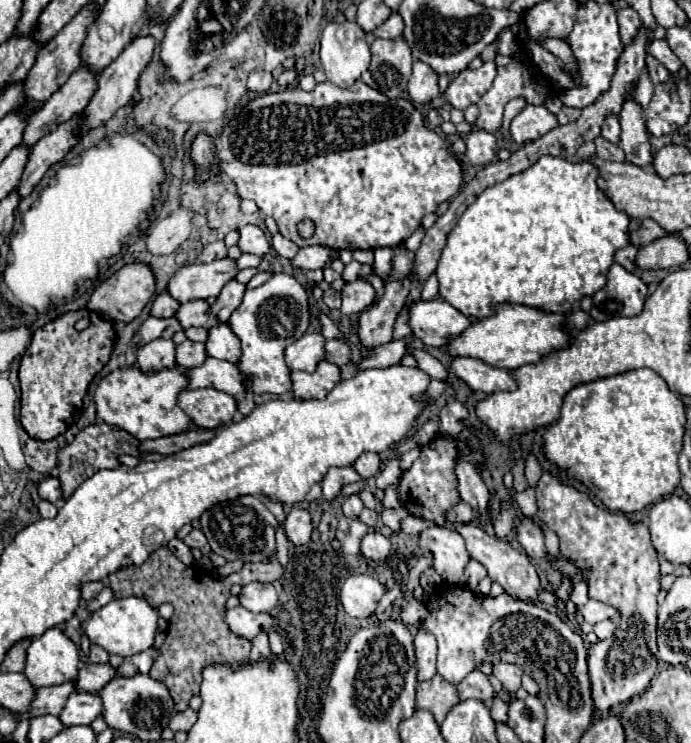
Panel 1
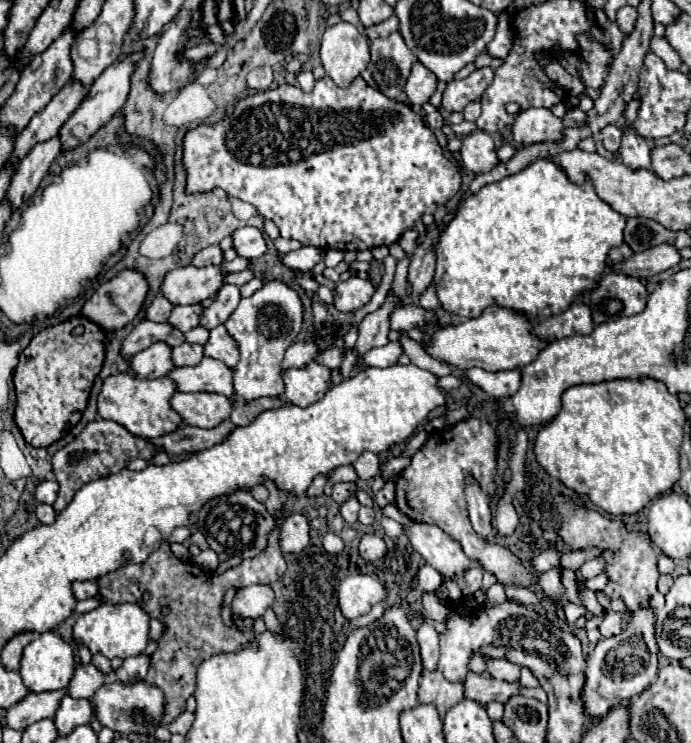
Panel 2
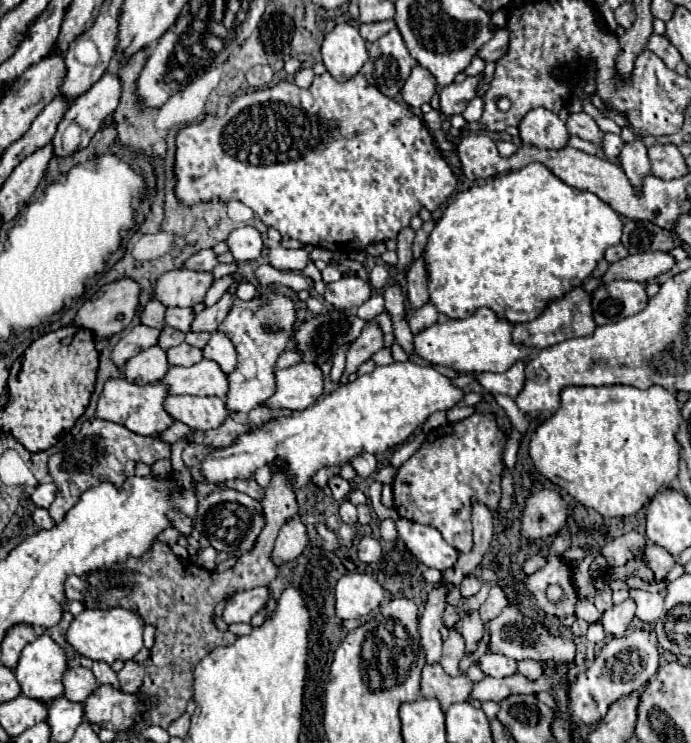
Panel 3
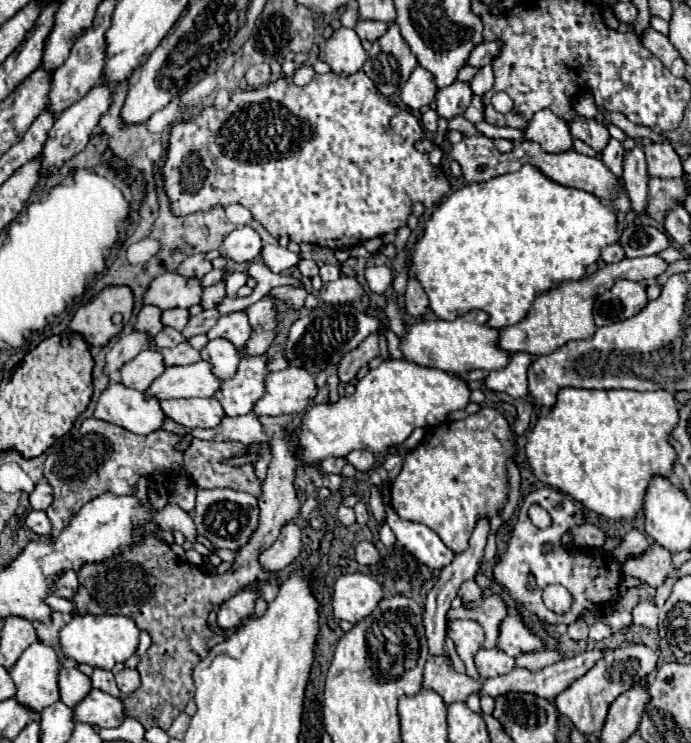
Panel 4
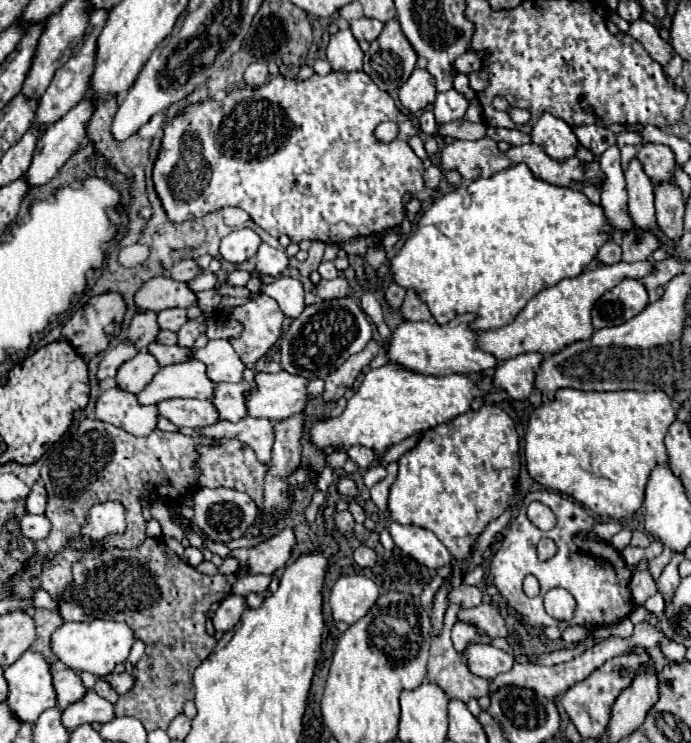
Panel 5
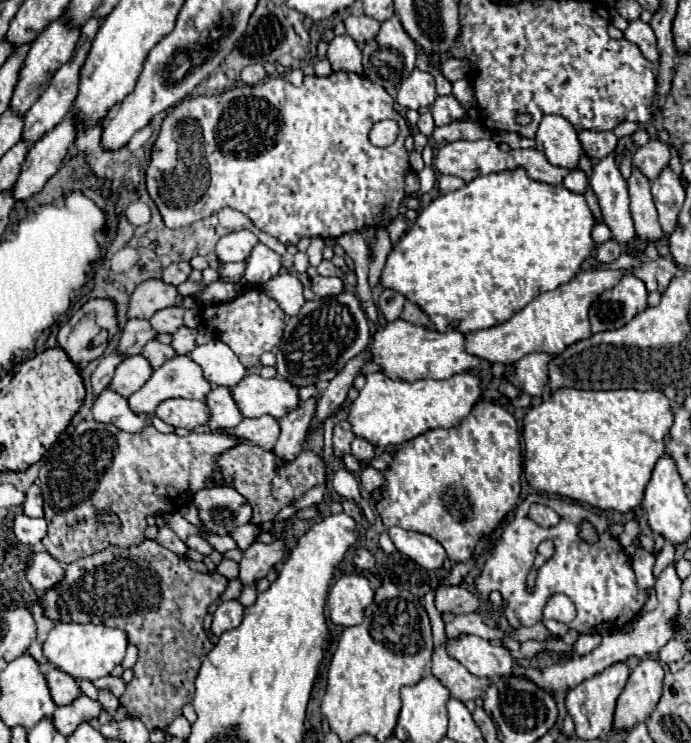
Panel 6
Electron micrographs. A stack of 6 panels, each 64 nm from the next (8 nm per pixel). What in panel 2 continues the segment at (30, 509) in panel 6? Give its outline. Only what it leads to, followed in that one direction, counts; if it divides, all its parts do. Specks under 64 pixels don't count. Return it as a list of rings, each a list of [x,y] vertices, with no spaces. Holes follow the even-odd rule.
[[[40,482],[36,486],[36,492],[34,492],[34,498],[42,504],[54,504],[56,500],[56,494],[58,494],[58,484],[56,482]]]

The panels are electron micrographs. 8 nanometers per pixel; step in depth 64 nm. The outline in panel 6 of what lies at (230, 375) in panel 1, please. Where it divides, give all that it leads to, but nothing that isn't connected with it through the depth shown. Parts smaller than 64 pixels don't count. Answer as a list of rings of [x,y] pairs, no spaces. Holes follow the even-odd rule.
[[[174,356],[174,358],[168,358],[158,370],[152,372],[152,376],[148,378],[148,382],[138,390],[134,392],[130,398],[128,398],[128,404],[130,404],[130,410],[134,414],[148,414],[152,416],[156,406],[164,400],[170,400],[170,398],[190,398],[190,400],[204,400],[204,396],[212,390],[210,382],[202,376],[202,368],[198,364],[194,364],[188,356]]]

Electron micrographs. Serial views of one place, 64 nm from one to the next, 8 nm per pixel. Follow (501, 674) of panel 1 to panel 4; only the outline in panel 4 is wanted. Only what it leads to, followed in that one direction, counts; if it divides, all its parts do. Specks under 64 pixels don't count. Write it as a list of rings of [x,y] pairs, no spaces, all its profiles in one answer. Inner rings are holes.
[[[480,648],[474,654],[474,664],[476,664],[480,678],[486,680],[486,678],[500,676],[504,672],[510,672],[514,668],[514,658],[508,656],[506,652],[502,652],[500,648],[492,648],[492,650]]]

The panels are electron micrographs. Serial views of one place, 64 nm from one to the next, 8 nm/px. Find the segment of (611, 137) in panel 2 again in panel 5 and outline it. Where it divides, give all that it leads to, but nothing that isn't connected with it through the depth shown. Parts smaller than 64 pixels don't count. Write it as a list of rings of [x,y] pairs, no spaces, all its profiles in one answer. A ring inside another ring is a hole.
[[[618,146],[608,148],[600,156],[600,170],[602,170],[602,180],[598,184],[600,196],[602,196],[602,210],[604,216],[608,218],[608,224],[626,234],[634,228],[630,216],[628,216],[628,194],[626,194],[626,180],[624,172],[620,168],[620,150]]]

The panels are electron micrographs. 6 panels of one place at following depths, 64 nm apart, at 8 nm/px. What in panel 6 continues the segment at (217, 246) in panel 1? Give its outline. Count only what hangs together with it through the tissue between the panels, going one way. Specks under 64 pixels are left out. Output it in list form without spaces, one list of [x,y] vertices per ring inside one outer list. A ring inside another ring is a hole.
[[[176,262],[176,264],[170,264],[168,268],[162,270],[162,282],[178,286],[178,284],[182,284],[182,282],[188,278],[190,272],[192,272],[192,268],[190,268],[188,262]]]

